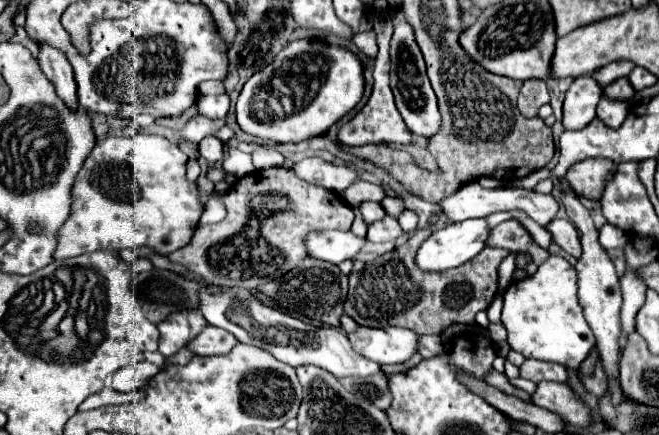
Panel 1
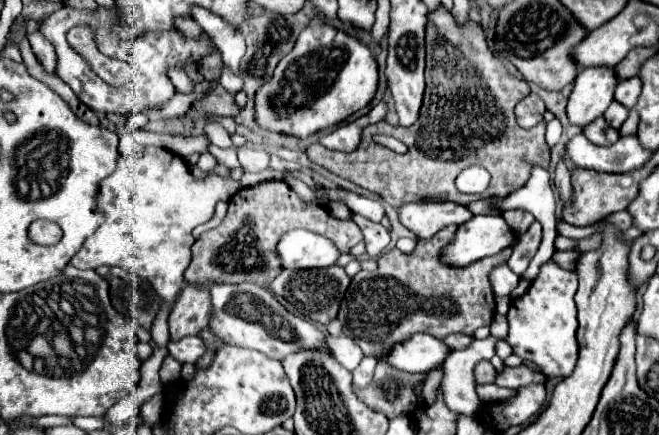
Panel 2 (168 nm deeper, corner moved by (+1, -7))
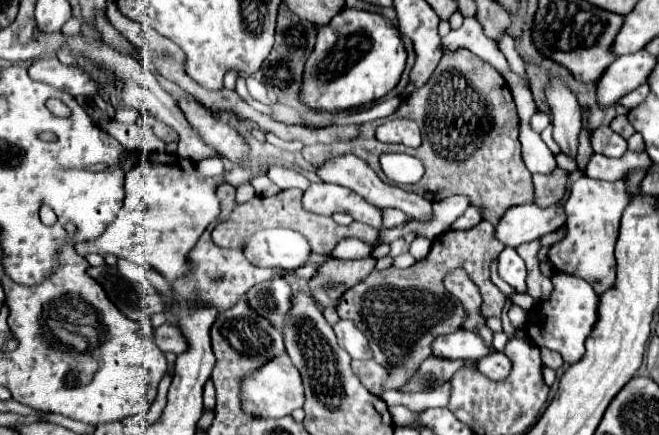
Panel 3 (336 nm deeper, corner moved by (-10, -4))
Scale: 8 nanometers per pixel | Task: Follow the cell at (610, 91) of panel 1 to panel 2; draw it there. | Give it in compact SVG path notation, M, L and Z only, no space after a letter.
M612 101L610 107L604 111L604 119L608 119L608 123L612 123L612 127L618 129L628 119L628 109L622 107L620 103Z

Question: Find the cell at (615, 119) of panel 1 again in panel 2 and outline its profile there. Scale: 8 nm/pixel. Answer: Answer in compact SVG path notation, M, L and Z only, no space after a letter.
M602 117L594 119L588 127L584 127L584 135L588 137L590 143L594 143L594 145L598 145L598 147L610 147L610 145L616 143L618 137L620 137L618 131L612 129L612 127L606 123L606 119L602 119Z

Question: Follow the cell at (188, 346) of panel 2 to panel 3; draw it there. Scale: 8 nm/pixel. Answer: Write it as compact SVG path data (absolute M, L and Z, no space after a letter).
M163 324L161 328L155 330L155 344L163 350L163 352L173 352L173 354L183 354L189 344L187 344L187 338L183 336L181 328L179 326L173 326L173 324Z

